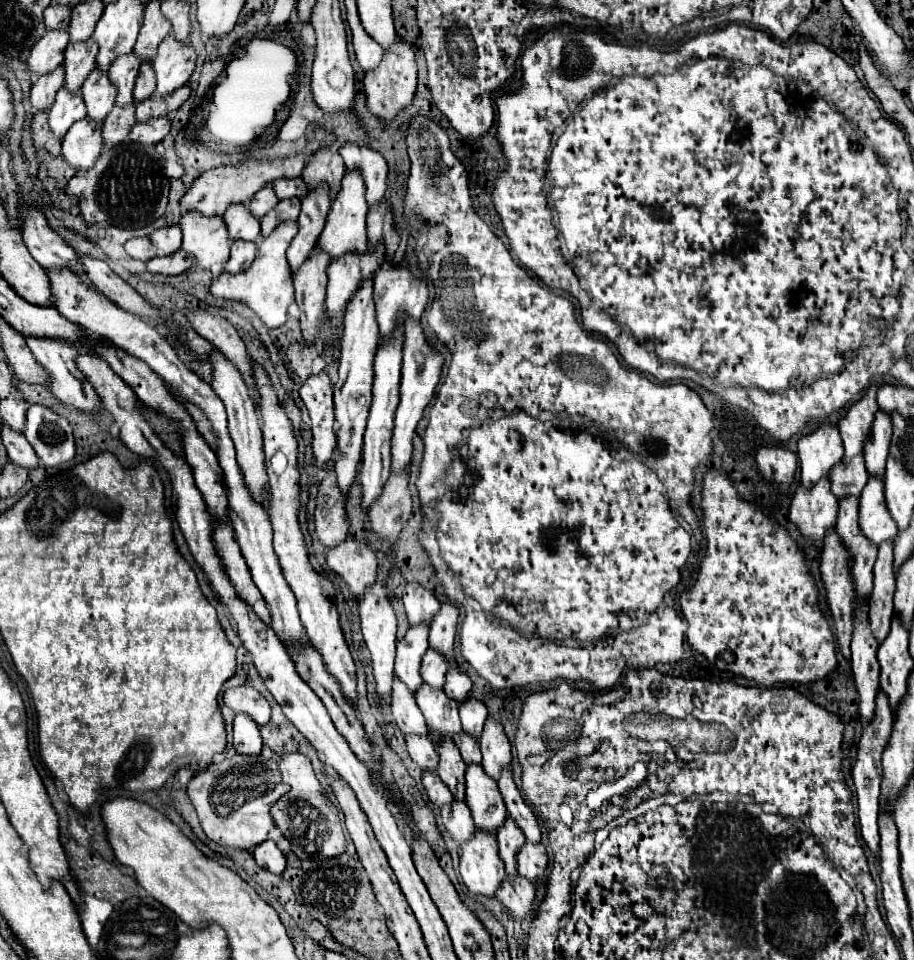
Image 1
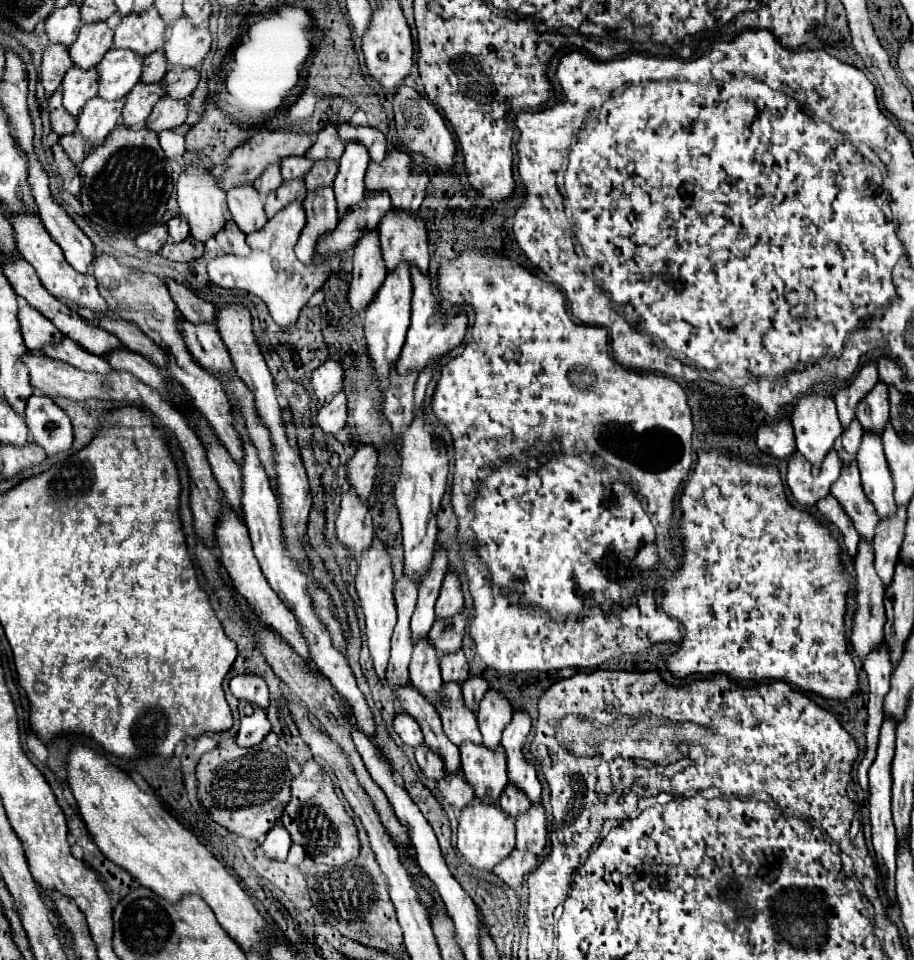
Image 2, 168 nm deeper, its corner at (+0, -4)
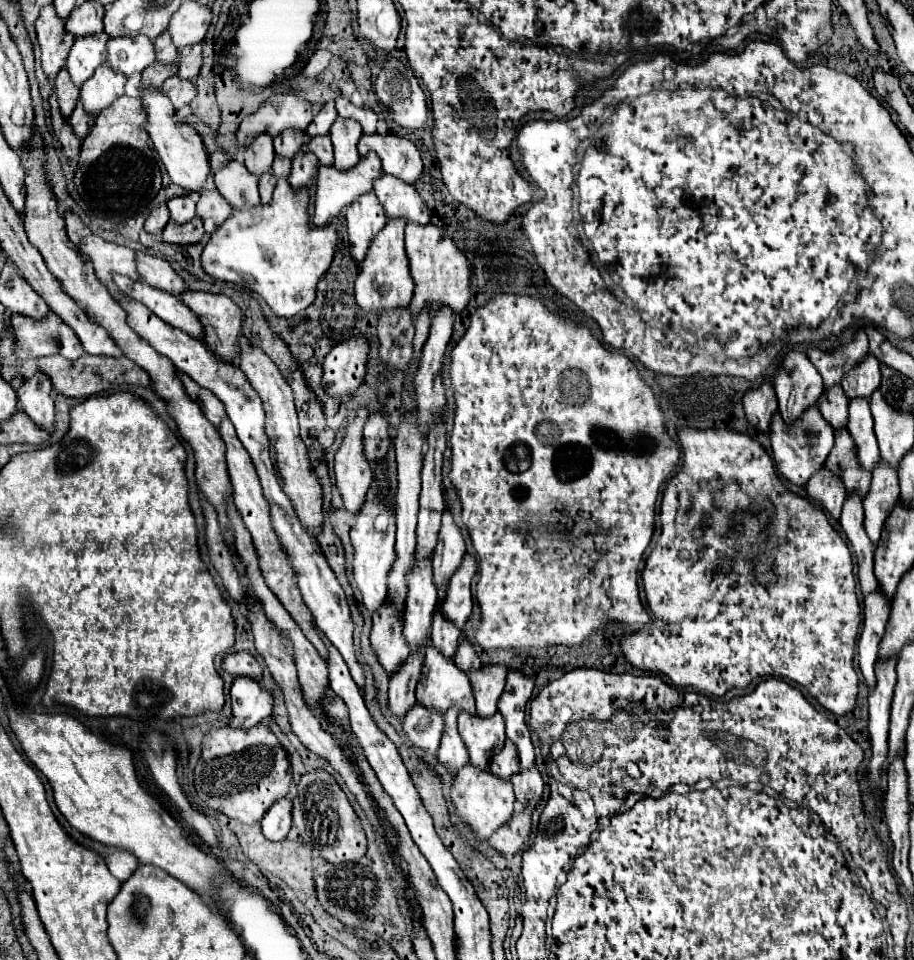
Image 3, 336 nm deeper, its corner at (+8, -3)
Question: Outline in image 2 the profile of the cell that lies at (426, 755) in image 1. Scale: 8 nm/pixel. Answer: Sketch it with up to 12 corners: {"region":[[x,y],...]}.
{"region":[[406,712],[396,714],[394,730],[414,748],[424,742],[422,730]]}

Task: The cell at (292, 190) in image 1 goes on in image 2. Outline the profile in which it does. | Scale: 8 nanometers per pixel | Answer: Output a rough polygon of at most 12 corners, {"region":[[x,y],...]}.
{"region":[[308,156],[282,158],[282,178],[304,178],[314,162]]}

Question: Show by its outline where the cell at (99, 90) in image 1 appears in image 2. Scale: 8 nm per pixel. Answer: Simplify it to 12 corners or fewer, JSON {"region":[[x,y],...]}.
{"region":[[112,46],[98,64],[98,94],[126,96],[144,58]]}

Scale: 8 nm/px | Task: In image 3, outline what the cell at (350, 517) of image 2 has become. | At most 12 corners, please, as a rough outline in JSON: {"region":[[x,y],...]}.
{"region":[[368,409],[350,415],[334,457],[336,487],[358,515],[372,483],[362,455]]}

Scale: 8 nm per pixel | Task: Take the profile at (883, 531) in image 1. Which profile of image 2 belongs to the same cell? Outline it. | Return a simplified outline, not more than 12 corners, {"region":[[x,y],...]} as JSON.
{"region":[[864,432],[856,454],[862,486],[880,518],[896,510],[882,438]]}

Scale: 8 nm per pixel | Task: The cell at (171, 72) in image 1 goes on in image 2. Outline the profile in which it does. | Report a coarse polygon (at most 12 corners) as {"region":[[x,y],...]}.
{"region":[[180,18],[168,28],[170,68],[200,66],[212,44],[206,26]]}

